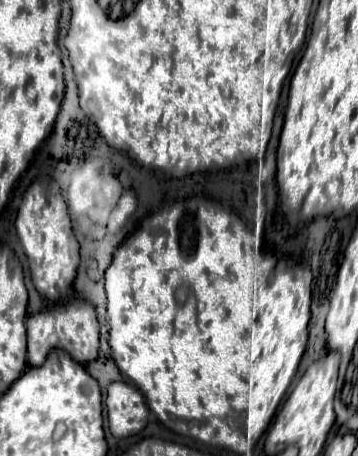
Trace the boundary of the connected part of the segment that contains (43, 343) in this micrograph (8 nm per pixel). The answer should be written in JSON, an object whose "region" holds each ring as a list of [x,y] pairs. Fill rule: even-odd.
{"region":[[[74,298],[64,306],[52,306],[36,316],[30,316],[26,320],[26,328],[28,328],[28,366],[34,368],[42,366],[54,348],[64,350],[74,362],[82,366],[98,358],[100,352],[98,318],[96,318],[96,308],[90,302]]]}

